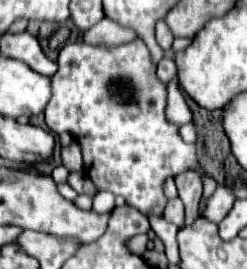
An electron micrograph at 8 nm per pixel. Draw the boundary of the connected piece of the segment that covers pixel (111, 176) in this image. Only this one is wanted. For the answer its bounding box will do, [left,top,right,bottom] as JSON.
[46,40,198,216]

